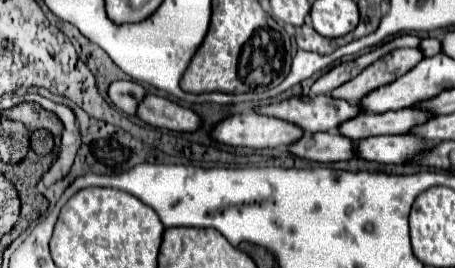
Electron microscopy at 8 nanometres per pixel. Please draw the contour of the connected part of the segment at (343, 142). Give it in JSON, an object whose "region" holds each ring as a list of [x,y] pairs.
{"region":[[[306,132],[288,150],[300,158],[326,164],[356,158],[356,142],[340,132]]]}

